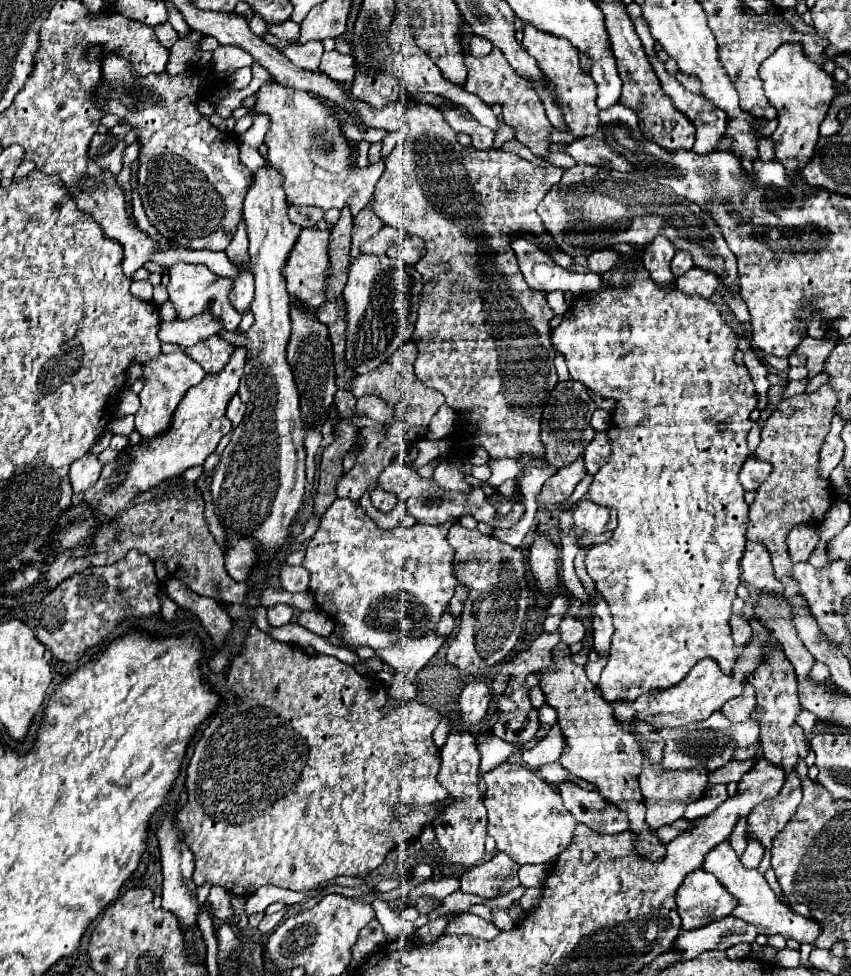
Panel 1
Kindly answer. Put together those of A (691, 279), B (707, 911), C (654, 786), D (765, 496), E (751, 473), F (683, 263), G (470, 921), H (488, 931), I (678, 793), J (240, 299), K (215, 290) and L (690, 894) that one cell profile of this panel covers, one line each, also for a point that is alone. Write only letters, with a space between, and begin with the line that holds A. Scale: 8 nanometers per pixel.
A
B L
C I
D
E
F
G H
J
K

